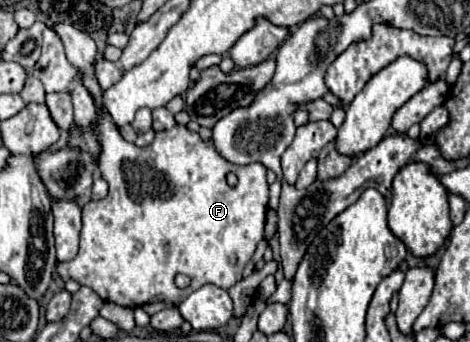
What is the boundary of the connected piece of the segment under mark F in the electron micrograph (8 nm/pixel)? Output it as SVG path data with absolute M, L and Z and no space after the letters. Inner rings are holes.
M63 23L63 25L57 25L57 27L53 27L53 29L59 33L59 37L61 37L63 45L65 45L67 59L71 61L71 65L73 65L77 71L83 69L83 73L87 73L87 77L83 77L81 83L85 85L85 89L91 93L91 97L93 97L95 103L97 103L95 133L97 133L97 137L99 137L99 145L101 145L99 171L101 171L103 179L109 183L109 193L107 193L105 199L101 199L101 201L89 201L89 203L85 205L85 209L83 209L83 229L81 229L81 247L79 247L79 253L77 253L77 257L75 257L73 261L69 261L69 263L59 263L59 265L57 265L57 273L59 273L59 277L61 277L63 281L75 279L75 281L81 283L81 285L91 287L91 289L93 289L103 301L111 301L111 303L117 303L117 305L123 305L123 307L131 307L131 309L133 309L133 307L139 307L139 305L155 303L155 301L161 301L161 299L163 299L163 301L179 303L179 301L183 301L183 297L187 297L189 293L193 293L195 289L199 289L199 287L203 287L203 285L207 285L207 283L217 285L217 287L221 287L221 289L229 289L229 287L233 287L233 285L241 279L243 267L245 267L247 261L253 257L255 247L257 247L259 241L263 239L265 215L267 215L267 201L269 201L267 169L263 169L263 165L259 165L259 163L251 163L251 165L231 165L227 159L223 159L223 157L215 151L215 147L213 147L211 141L205 143L197 133L189 131L189 129L183 127L183 125L175 125L175 127L169 129L169 131L159 131L149 147L137 147L137 145L125 141L125 139L121 137L117 125L111 121L111 117L107 117L107 113L103 113L103 109L99 109L99 101L103 101L103 89L99 89L99 83L95 81L95 77L91 77L91 61L97 59L97 49L95 49L93 39L91 39L87 33L75 29L73 25L65 25L65 23ZM229 171L233 171L233 173L239 177L237 187L229 187L229 185L227 185L225 175L227 175ZM177 273L183 273L183 275L187 275L187 277L191 279L191 285L189 285L187 289L179 289L179 287L175 285L173 279L175 279Z

